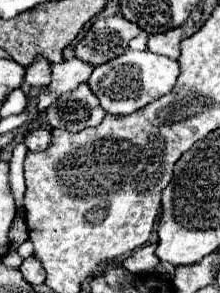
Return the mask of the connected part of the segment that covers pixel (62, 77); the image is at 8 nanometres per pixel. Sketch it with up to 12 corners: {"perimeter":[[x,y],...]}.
{"perimeter":[[81,59],[51,65],[51,83],[37,95],[43,113],[61,93],[85,83],[93,67]]}

